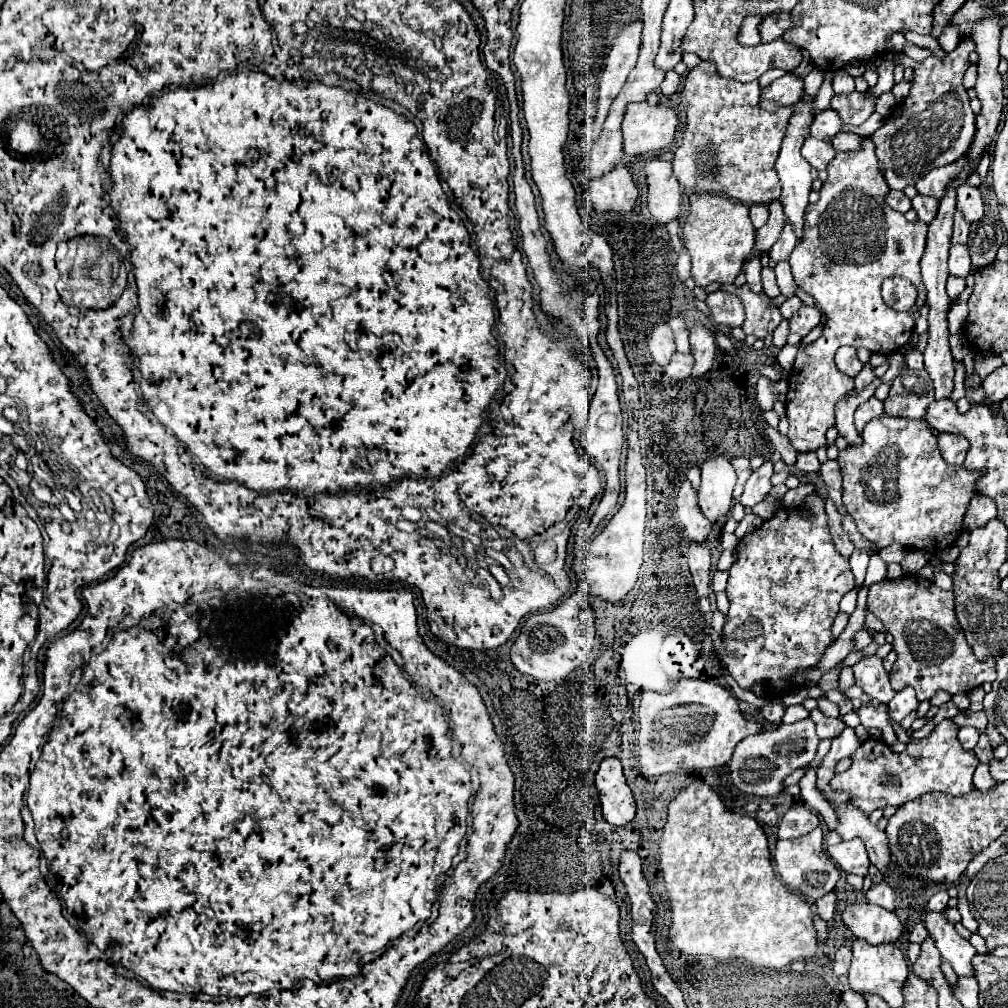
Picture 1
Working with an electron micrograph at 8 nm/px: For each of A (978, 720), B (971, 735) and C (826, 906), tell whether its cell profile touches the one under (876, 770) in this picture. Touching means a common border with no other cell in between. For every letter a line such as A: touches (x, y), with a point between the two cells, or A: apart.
A: touches (955, 723)
B: touches (960, 741)
C: apart

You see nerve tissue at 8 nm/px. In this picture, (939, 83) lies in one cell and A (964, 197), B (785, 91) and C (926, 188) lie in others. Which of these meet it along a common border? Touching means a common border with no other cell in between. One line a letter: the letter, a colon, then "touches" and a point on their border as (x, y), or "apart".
A: apart
B: apart
C: touches (939, 167)

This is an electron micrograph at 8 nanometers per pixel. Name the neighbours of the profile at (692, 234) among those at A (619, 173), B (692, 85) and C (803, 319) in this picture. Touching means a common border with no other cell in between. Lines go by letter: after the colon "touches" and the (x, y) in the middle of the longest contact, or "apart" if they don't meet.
A: apart
B: touches (722, 195)
C: apart

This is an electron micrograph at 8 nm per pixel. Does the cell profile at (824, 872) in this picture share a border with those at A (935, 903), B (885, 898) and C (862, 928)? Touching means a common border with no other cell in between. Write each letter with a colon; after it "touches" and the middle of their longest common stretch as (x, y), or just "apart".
A: apart
B: apart
C: apart

